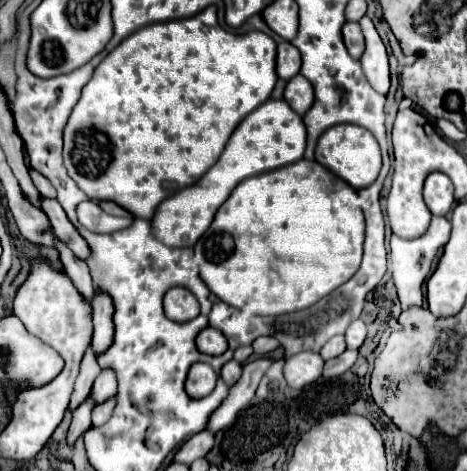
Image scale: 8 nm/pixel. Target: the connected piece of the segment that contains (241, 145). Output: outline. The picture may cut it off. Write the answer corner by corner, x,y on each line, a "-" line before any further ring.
267,100
251,114
247,114
231,134
219,160
201,176
191,188
183,188
159,204
151,218
153,236
171,248
193,246
211,226
217,208
227,200
231,190
245,178
269,172
303,158
305,152
305,124
285,100

